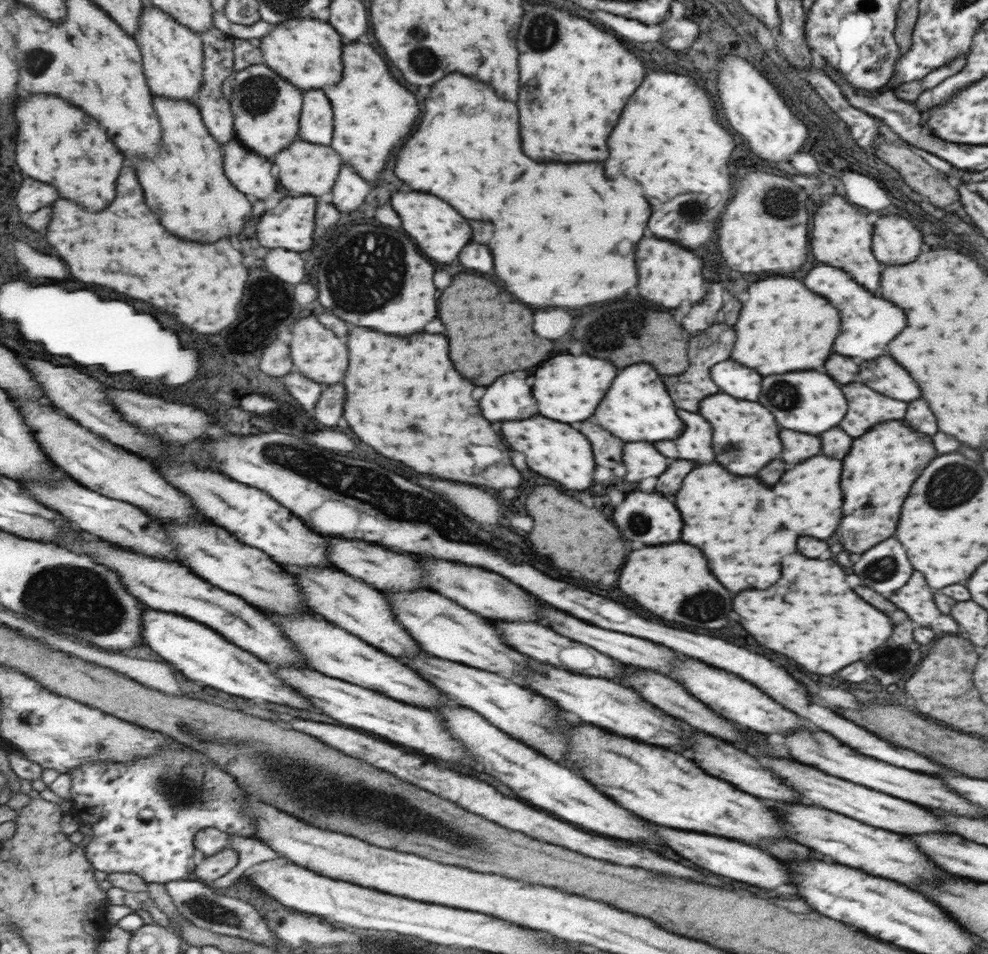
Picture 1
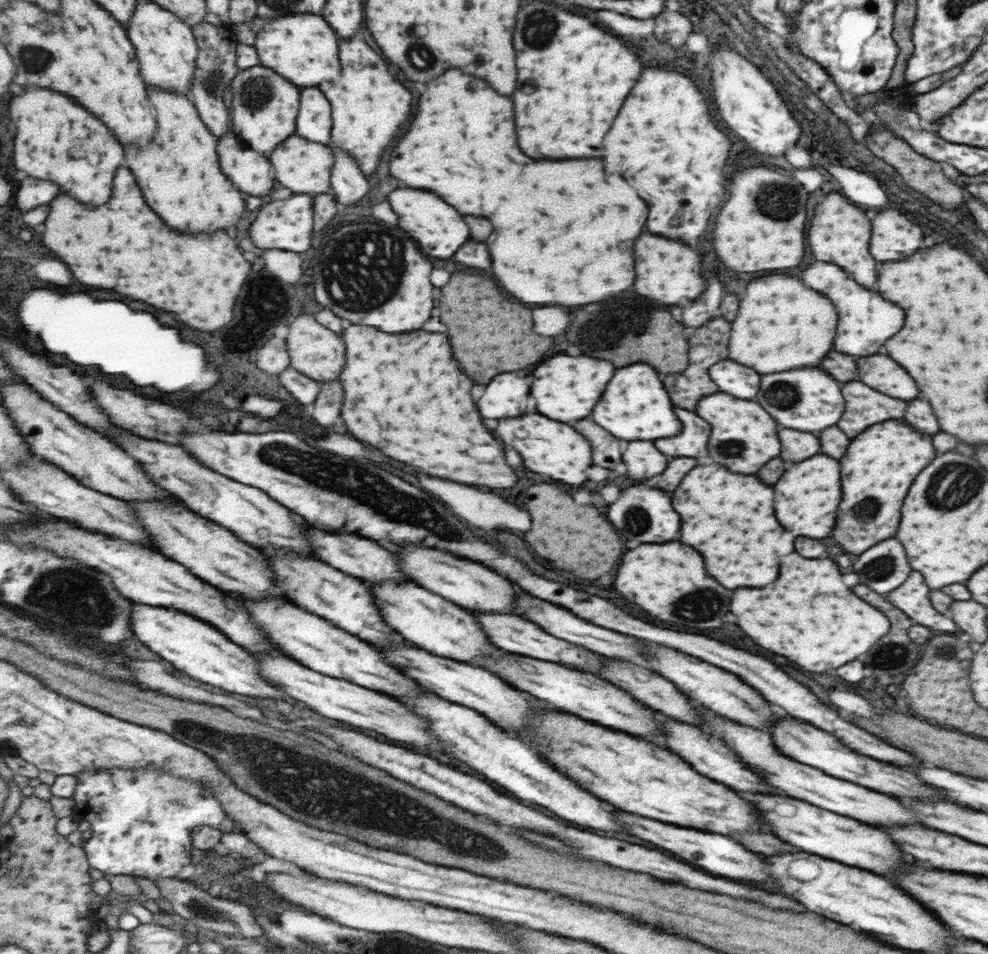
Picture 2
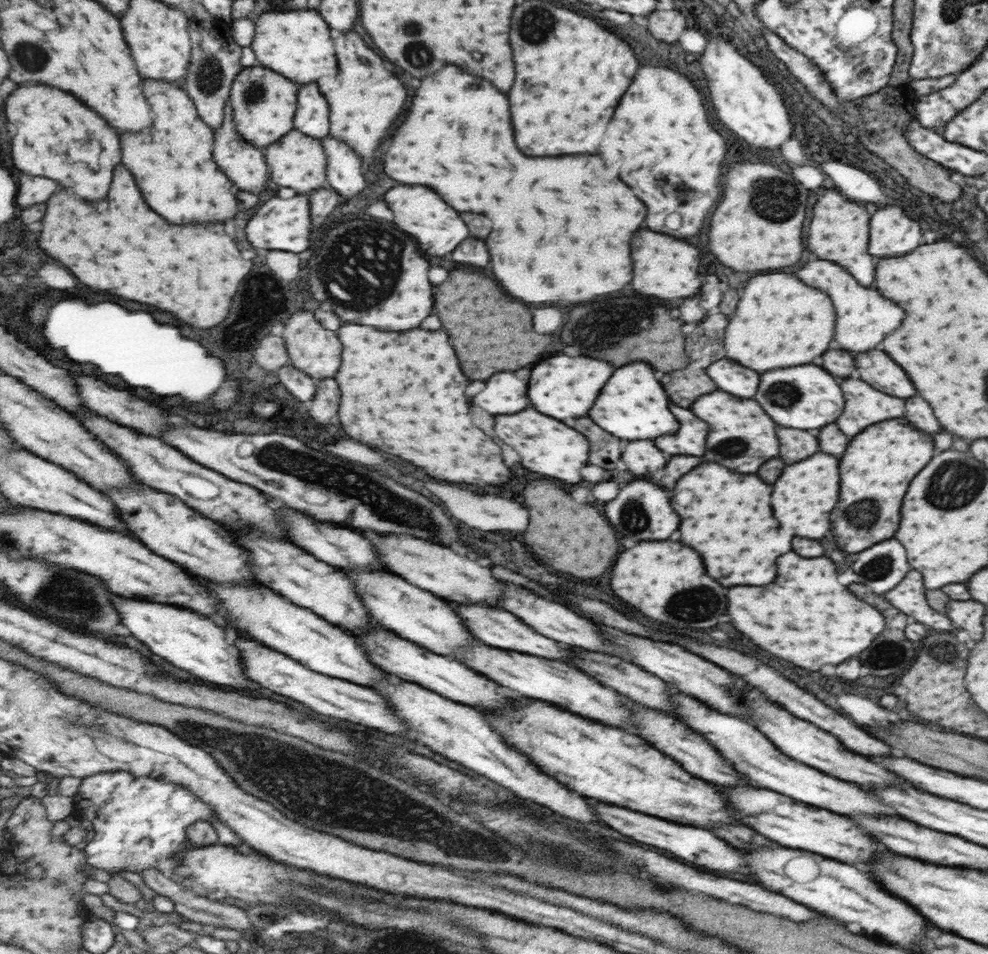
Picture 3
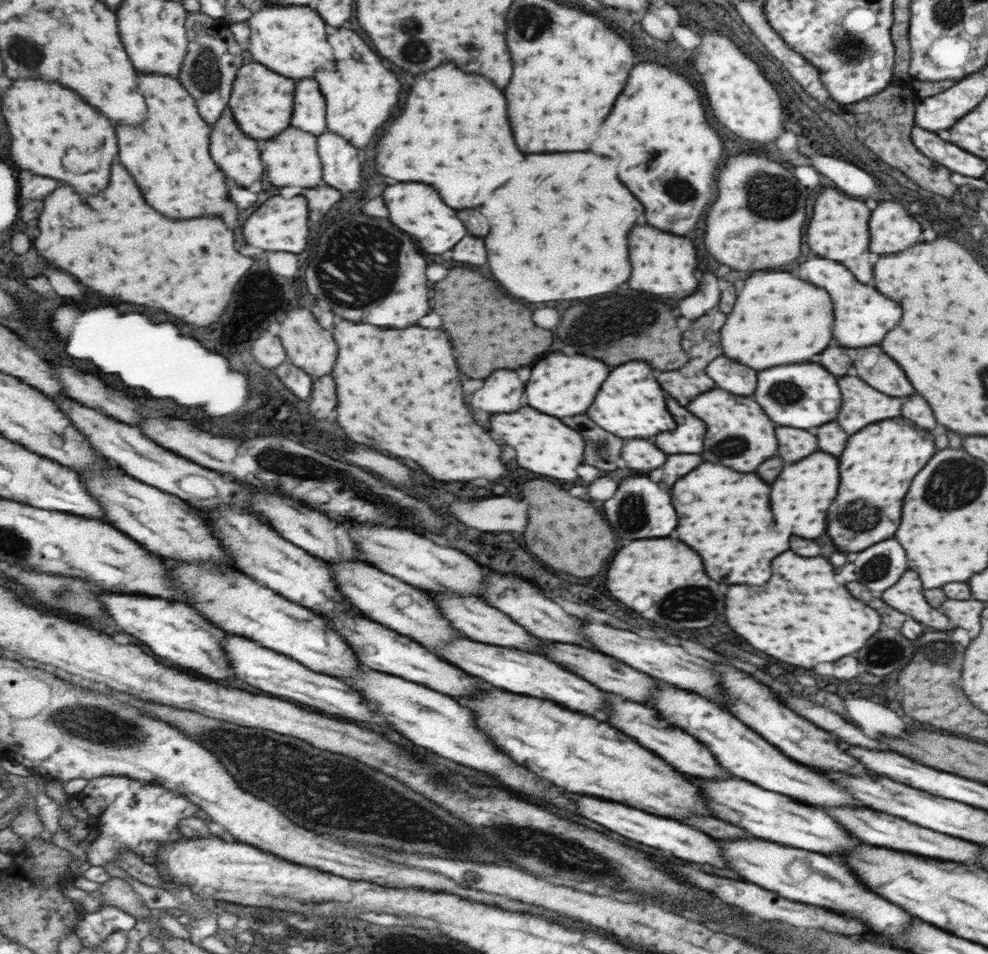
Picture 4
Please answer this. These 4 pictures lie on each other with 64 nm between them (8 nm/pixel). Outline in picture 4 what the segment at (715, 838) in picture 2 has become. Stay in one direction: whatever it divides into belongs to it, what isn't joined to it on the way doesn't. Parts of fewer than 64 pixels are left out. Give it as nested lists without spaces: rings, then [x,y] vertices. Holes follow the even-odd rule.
[[[571,794],[571,796],[579,796],[579,814],[583,818],[601,824],[601,826],[605,826],[607,830],[611,830],[615,834],[621,834],[621,836],[625,836],[629,840],[641,842],[641,844],[651,846],[651,848],[665,850],[671,856],[677,856],[677,858],[683,858],[683,860],[687,858],[689,862],[725,868],[723,866],[723,856],[721,856],[719,848],[715,846],[715,842],[711,838],[707,838],[707,834],[703,834],[699,830],[691,830],[689,826],[683,826],[683,824],[679,824],[675,820],[659,818],[659,816],[653,816],[653,814],[647,814],[647,812],[629,808],[629,806],[623,806],[623,804],[617,804],[617,802],[597,800],[597,798],[583,796],[583,794]]]

